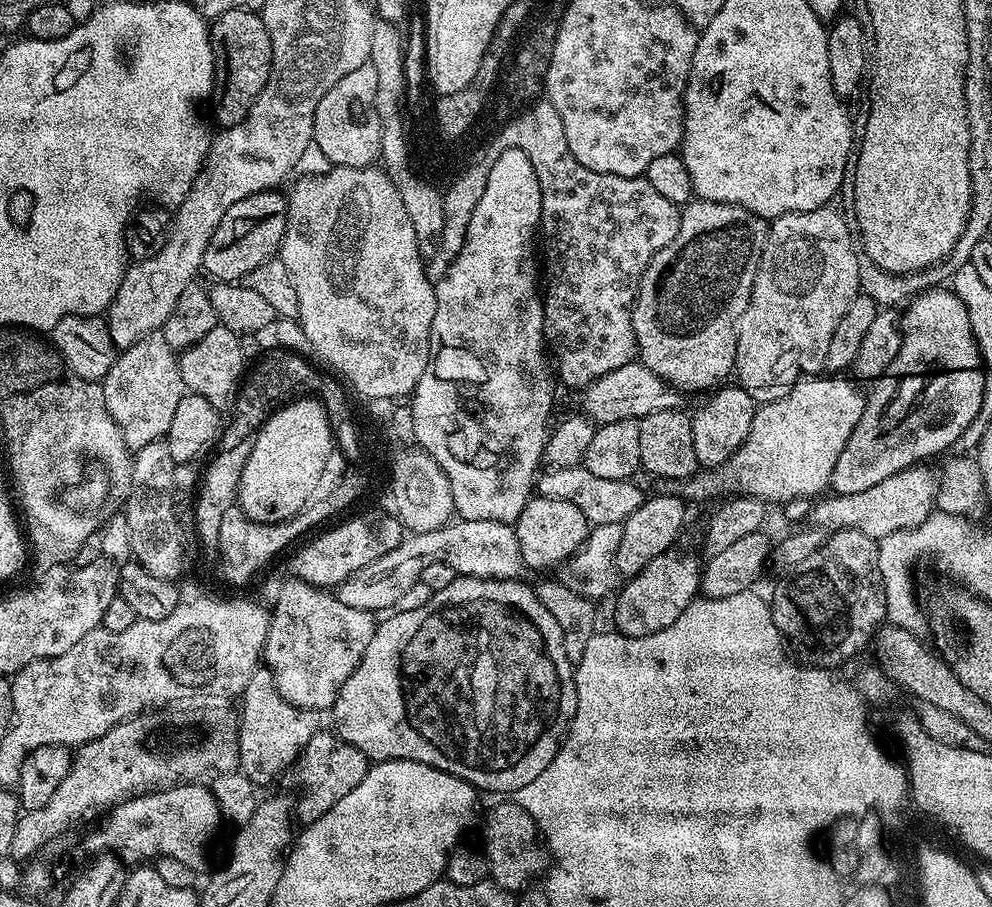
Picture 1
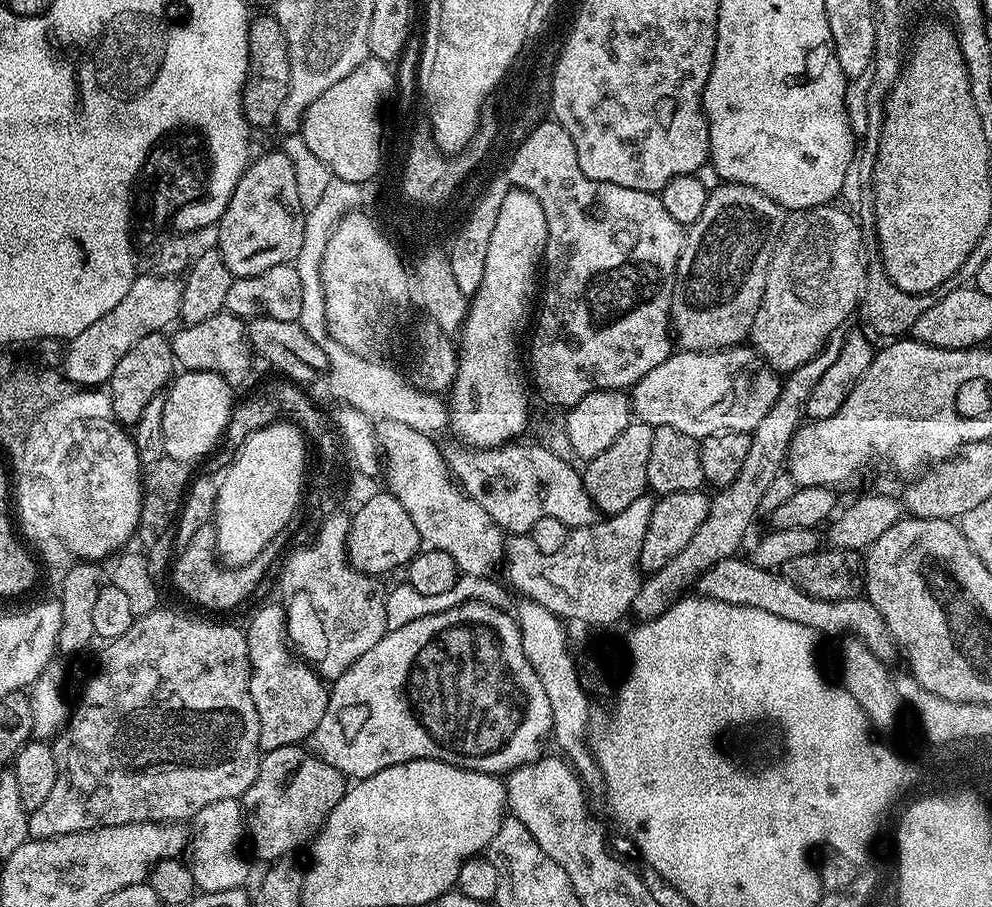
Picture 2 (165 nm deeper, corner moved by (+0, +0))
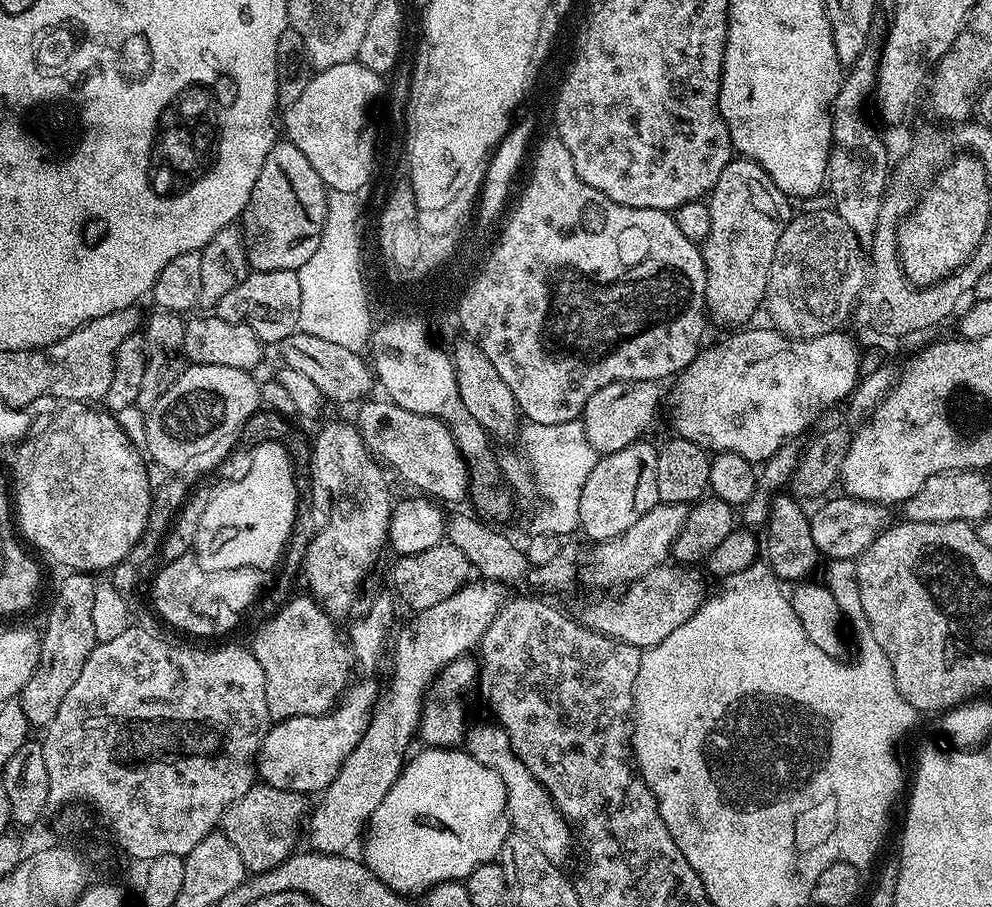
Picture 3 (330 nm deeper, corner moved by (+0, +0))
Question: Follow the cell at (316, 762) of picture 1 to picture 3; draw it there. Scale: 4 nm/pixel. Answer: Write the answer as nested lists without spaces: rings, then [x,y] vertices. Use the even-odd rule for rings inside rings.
[[[256,782],[250,790],[246,790],[246,794],[242,794],[242,798],[238,798],[238,802],[225,810],[219,827],[230,845],[238,850],[249,873],[270,870],[292,855],[297,847],[296,831],[299,828],[301,831],[310,808],[310,804],[304,800],[307,800],[305,793],[278,790],[263,782]]]

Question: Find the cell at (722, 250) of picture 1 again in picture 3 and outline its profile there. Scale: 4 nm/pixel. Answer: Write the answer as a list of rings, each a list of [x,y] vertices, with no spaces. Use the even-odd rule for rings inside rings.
[[[733,158],[718,174],[718,182],[712,187],[706,200],[710,210],[710,234],[702,242],[704,253],[704,265],[706,266],[706,309],[707,315],[712,316],[720,324],[736,324],[732,326],[744,326],[756,311],[761,311],[765,303],[764,295],[768,289],[770,278],[770,266],[774,262],[774,250],[778,250],[778,238],[782,238],[782,230],[786,230],[788,221],[794,215],[789,197],[752,160]]]

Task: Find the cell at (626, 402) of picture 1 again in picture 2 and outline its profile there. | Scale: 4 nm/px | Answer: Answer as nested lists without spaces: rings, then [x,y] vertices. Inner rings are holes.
[[[737,346],[734,348],[721,348],[719,352],[686,352],[683,350],[673,351],[672,355],[666,358],[666,362],[658,362],[658,366],[654,366],[654,370],[650,370],[650,374],[643,376],[638,383],[633,384],[630,389],[630,399],[632,401],[632,411],[635,419],[641,424],[650,424],[653,428],[661,428],[662,426],[670,426],[670,430],[682,430],[682,434],[690,434],[697,438],[705,436],[713,436],[719,432],[747,432],[751,434],[758,422],[769,413],[770,408],[774,406],[775,399],[781,388],[781,377],[771,366],[764,361],[759,352],[751,346]]]

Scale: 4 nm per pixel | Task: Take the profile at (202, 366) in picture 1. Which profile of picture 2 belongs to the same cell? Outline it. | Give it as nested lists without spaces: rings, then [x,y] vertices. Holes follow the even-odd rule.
[[[225,310],[214,314],[214,318],[184,324],[176,330],[177,332],[171,333],[170,336],[172,359],[183,371],[218,374],[225,382],[233,386],[239,386],[251,374],[254,353],[252,345],[248,342],[248,329],[245,321],[239,316]]]

